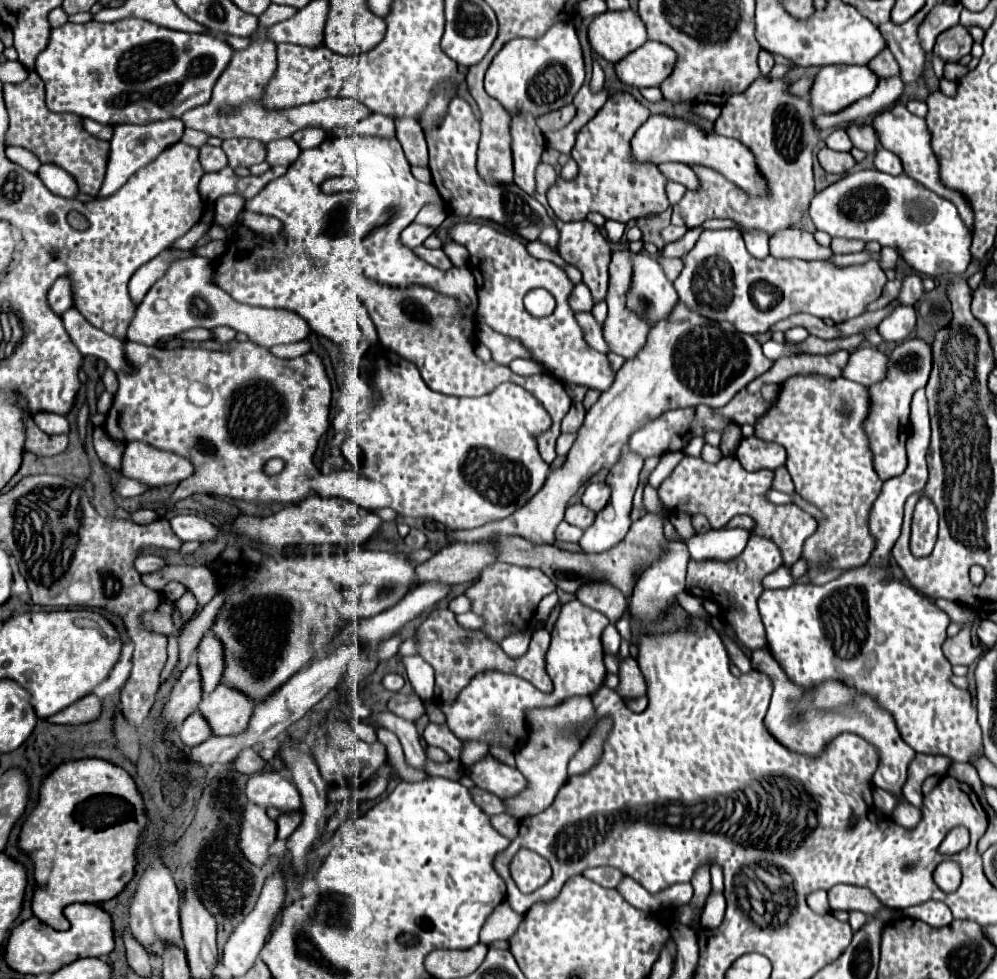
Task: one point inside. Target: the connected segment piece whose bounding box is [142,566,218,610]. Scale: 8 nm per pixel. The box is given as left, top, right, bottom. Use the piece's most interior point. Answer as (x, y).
(199, 580)

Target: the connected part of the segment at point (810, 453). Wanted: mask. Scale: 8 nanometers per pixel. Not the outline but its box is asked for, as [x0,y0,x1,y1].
[754,374,882,572]

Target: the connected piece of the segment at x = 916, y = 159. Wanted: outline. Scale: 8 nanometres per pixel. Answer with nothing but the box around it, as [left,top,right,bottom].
[872,102,974,230]

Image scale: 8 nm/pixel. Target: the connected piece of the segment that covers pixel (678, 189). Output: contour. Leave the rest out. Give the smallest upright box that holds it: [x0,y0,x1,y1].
[666,182,684,204]

